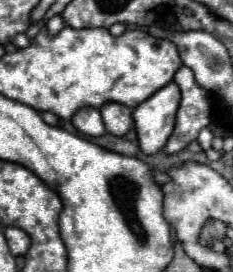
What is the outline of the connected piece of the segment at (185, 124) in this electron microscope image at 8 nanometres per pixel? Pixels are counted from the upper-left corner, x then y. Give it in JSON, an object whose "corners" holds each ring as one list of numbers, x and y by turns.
{"corners":[[181,66,175,74,175,84,181,88,181,104,177,110,175,130,165,144,165,154,177,154,193,142,201,128,211,124,211,96,195,84,193,72]]}

